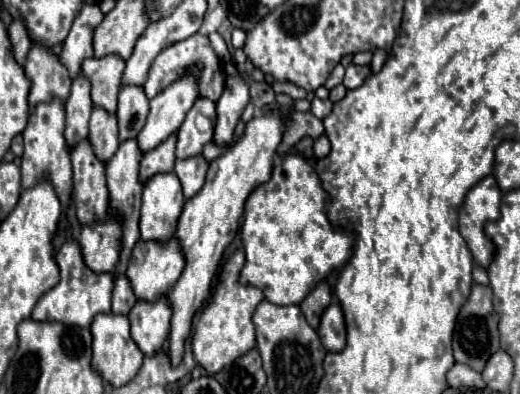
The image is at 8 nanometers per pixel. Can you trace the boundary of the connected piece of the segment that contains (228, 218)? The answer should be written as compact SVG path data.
M269 113L251 119L245 127L245 135L239 137L233 145L229 145L223 155L211 161L207 181L203 189L197 193L197 197L185 201L175 233L185 257L185 269L177 279L177 283L173 285L173 289L167 293L167 301L173 311L169 333L169 359L173 367L179 365L183 359L185 339L191 333L191 319L195 311L203 305L203 301L209 297L211 281L219 269L223 251L237 235L245 199L257 185L269 179L273 155L281 141L281 125L277 125L277 117L281 117L281 113Z

